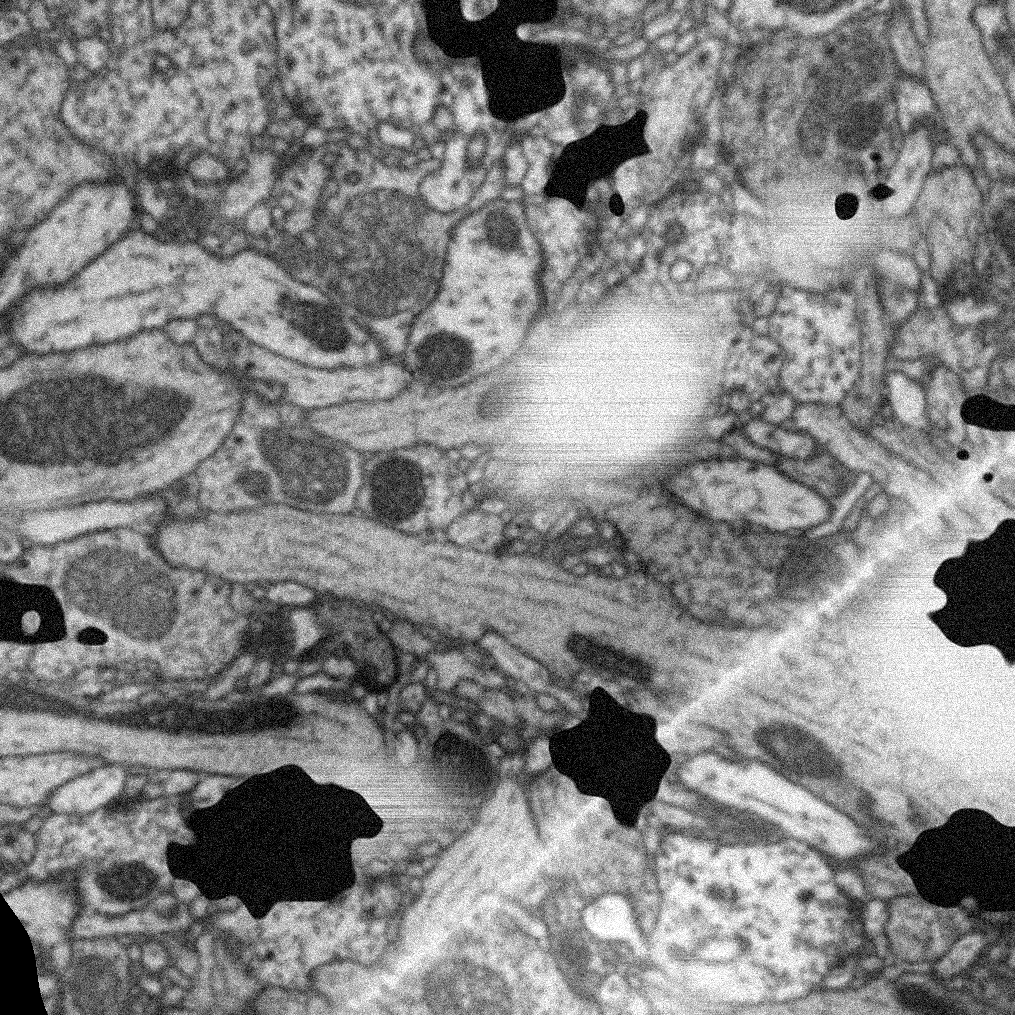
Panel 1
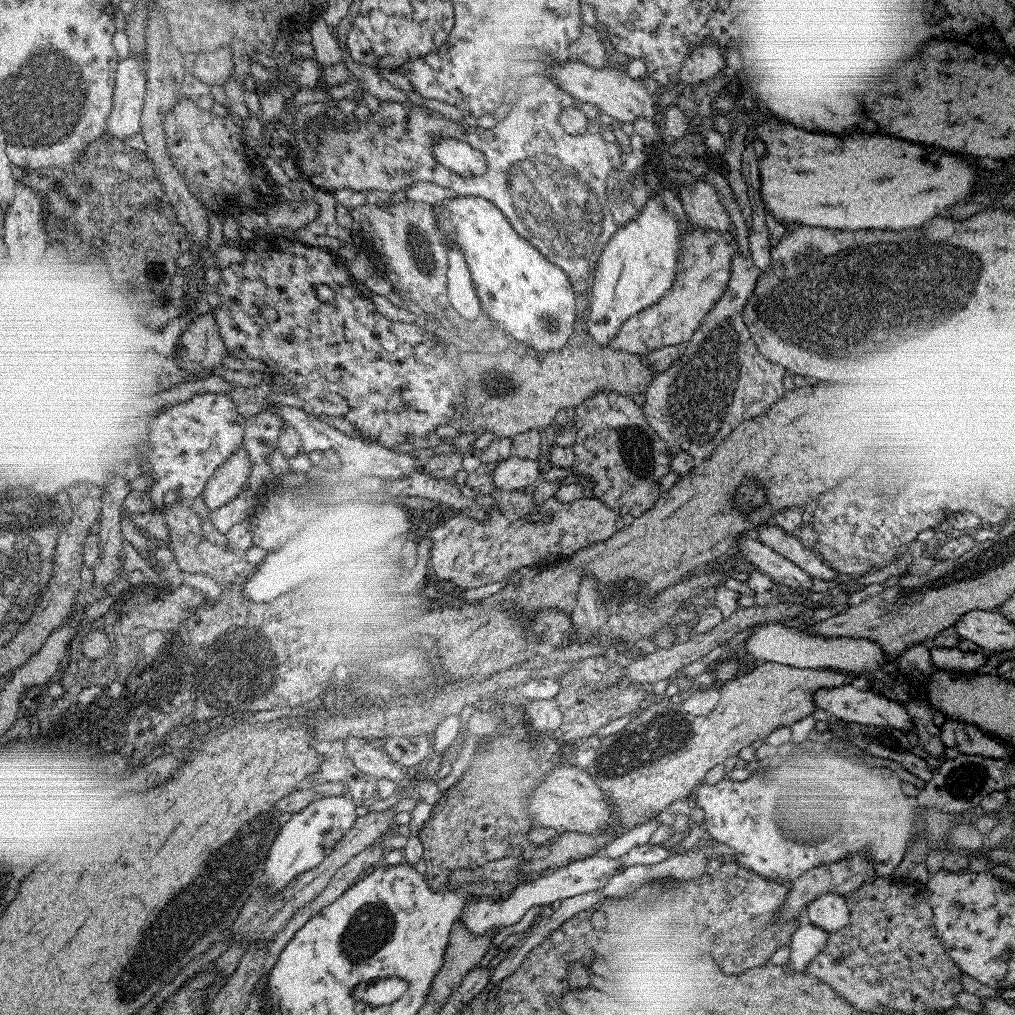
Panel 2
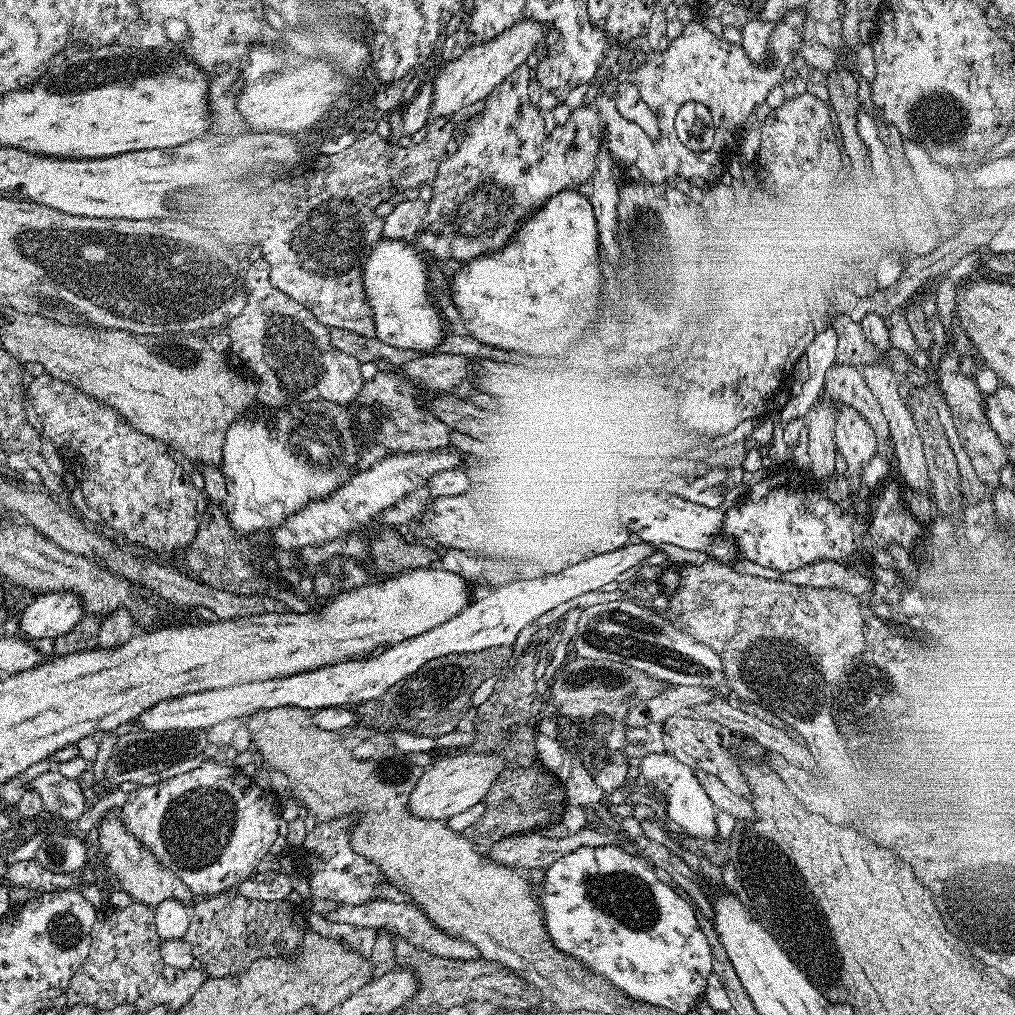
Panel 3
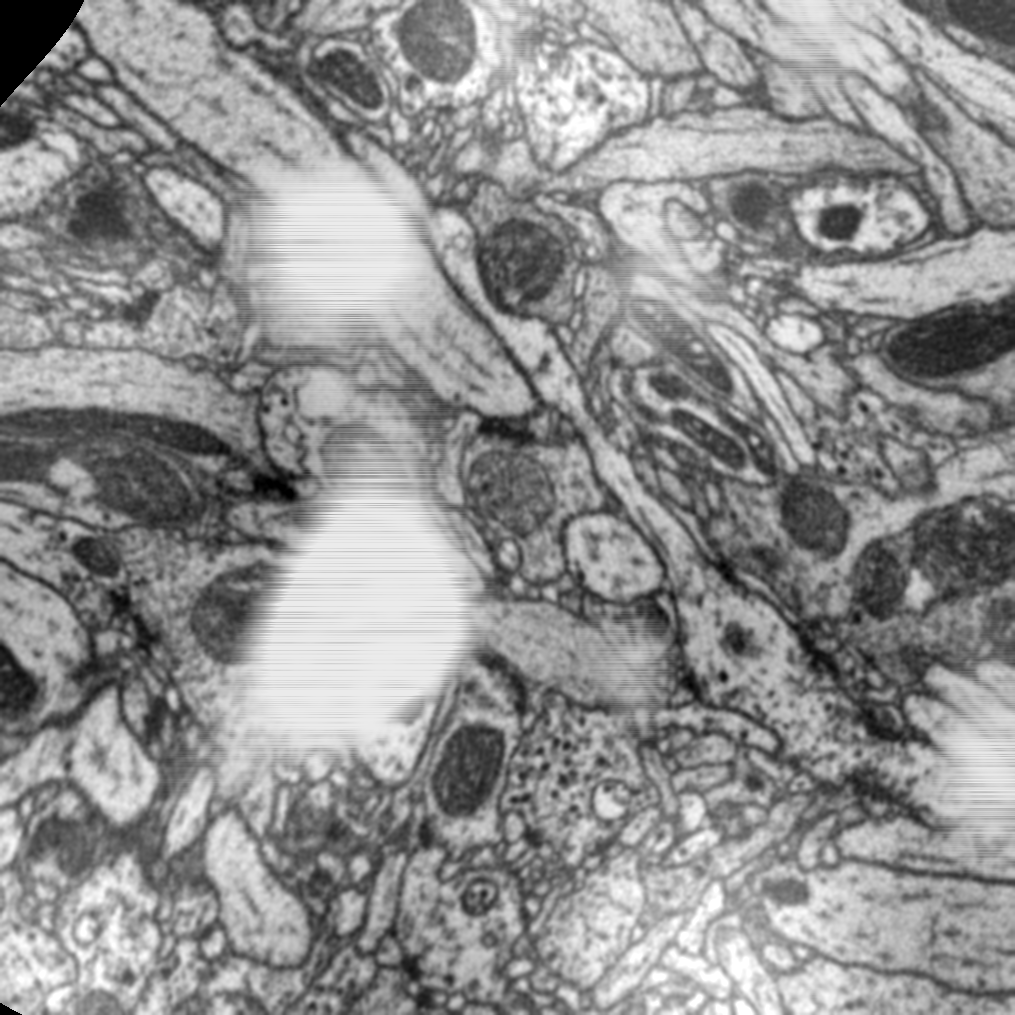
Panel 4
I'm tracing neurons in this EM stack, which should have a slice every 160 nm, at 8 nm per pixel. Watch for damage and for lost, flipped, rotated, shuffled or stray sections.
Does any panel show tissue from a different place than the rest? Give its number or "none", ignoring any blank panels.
none

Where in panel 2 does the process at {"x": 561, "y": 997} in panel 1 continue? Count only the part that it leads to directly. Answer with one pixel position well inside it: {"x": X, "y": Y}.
{"x": 729, "y": 914}

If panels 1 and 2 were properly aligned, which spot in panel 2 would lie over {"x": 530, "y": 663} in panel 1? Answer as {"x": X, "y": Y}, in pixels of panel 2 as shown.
{"x": 527, "y": 673}

